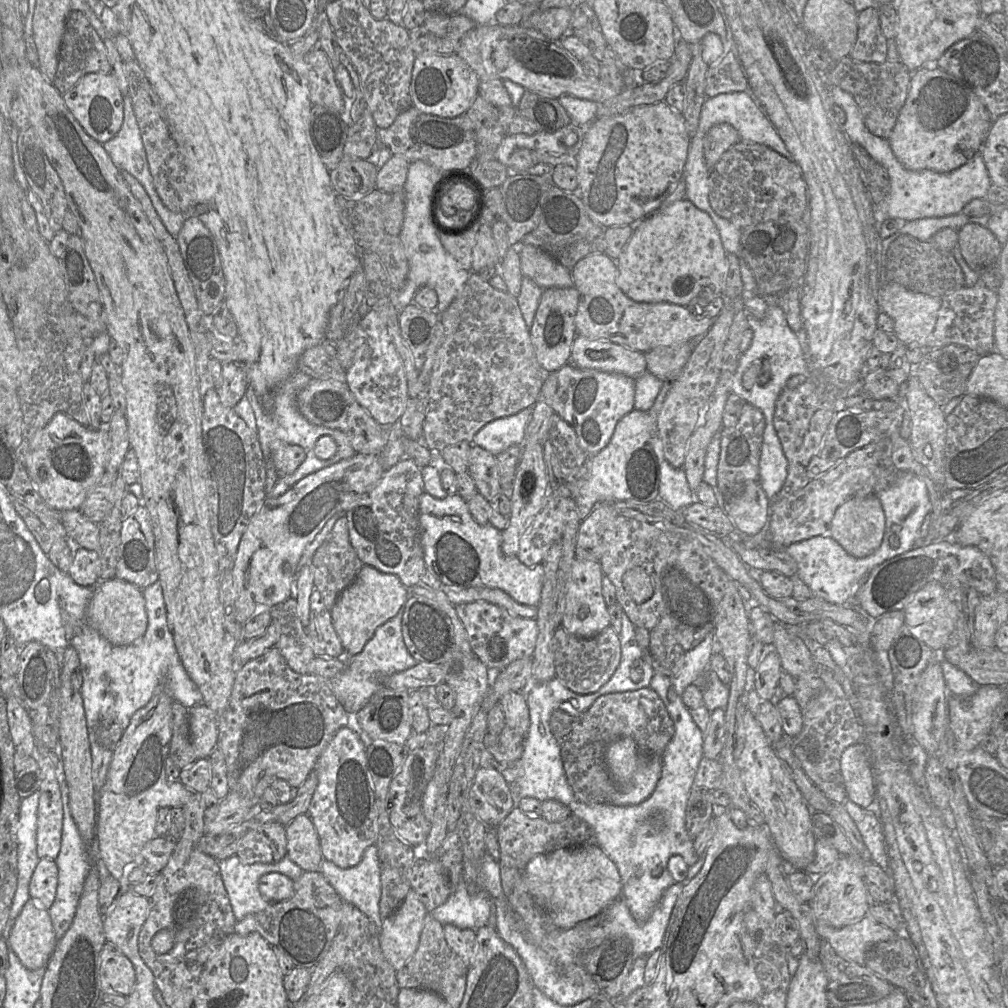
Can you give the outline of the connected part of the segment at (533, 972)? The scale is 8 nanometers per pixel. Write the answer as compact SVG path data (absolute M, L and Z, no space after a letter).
M684 883L668 887L654 911L645 922L636 921L623 898L618 898L600 914L582 921L569 930L552 930L542 936L542 942L527 943L514 928L514 911L506 897L495 900L496 930L500 937L511 945L522 959L535 987L559 1005L572 1006L586 999L602 997L602 991L591 975L579 962L581 953L600 945L604 940L626 937L632 943L634 959L648 957L661 949L669 919Z

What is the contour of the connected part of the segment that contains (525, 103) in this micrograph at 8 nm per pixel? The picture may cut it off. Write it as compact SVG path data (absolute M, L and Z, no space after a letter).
M530 90L525 91L516 109L519 115L537 125L538 132L553 133L571 122L558 99L543 97Z

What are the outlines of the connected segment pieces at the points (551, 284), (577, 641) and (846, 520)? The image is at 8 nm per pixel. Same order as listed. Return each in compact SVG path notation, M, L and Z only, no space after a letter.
M526 245L521 250L520 268L523 276L532 279L542 289L574 286L571 271L533 245Z
M560 625L554 632L553 653L555 677L577 694L591 694L598 691L610 680L620 663L619 634L610 625L593 637L583 638L569 634Z
M876 495L852 497L840 505L831 521L829 535L855 558L872 554L880 545L885 532L885 514Z

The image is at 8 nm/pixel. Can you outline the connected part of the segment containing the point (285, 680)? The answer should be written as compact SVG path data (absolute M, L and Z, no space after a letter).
M277 647L237 666L229 702L218 717L217 748L224 755L229 789L240 793L251 811L257 810L264 790L273 780L283 779L294 789L301 786L336 732L348 724L348 713L334 695L329 681L319 675L293 671Z

